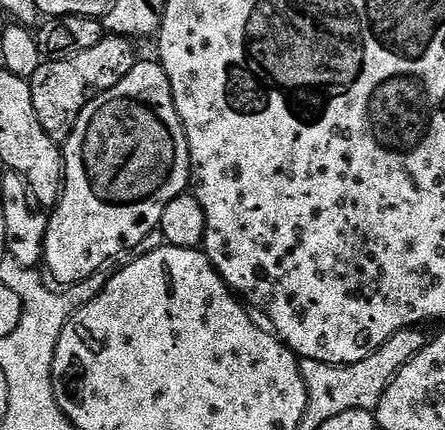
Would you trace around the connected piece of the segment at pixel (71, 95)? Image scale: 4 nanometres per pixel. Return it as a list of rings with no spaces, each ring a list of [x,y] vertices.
[[[106,37],[101,43],[94,45],[94,49],[89,49],[88,52],[82,53],[78,57],[70,57],[70,61],[41,63],[38,73],[34,73],[34,77],[30,80],[34,97],[34,113],[38,113],[38,121],[42,121],[42,129],[46,129],[46,133],[55,143],[61,145],[67,143],[82,109],[86,109],[86,105],[90,105],[101,95],[105,95],[110,89],[114,89],[114,85],[118,85],[118,81],[122,81],[122,77],[126,77],[126,73],[130,73],[130,69],[134,69],[138,55],[132,47],[135,46],[131,39]]]

